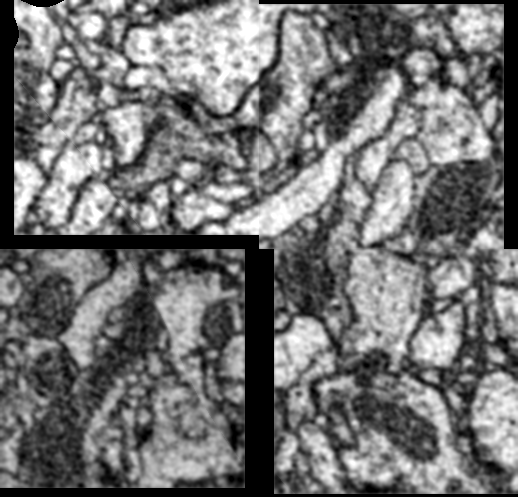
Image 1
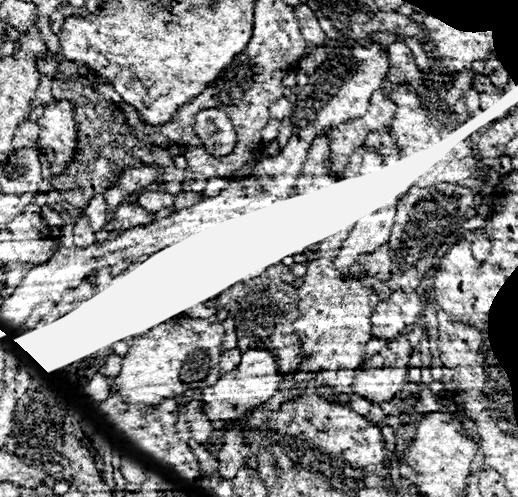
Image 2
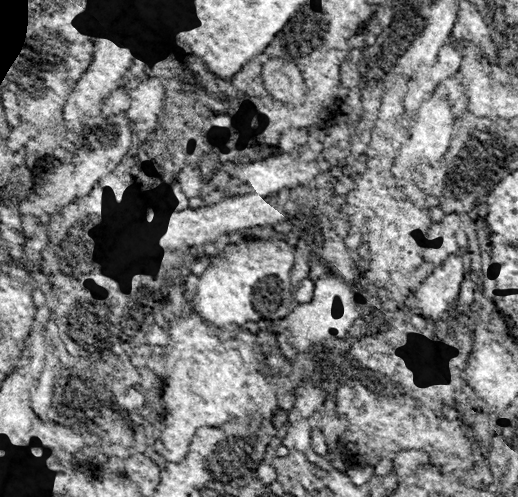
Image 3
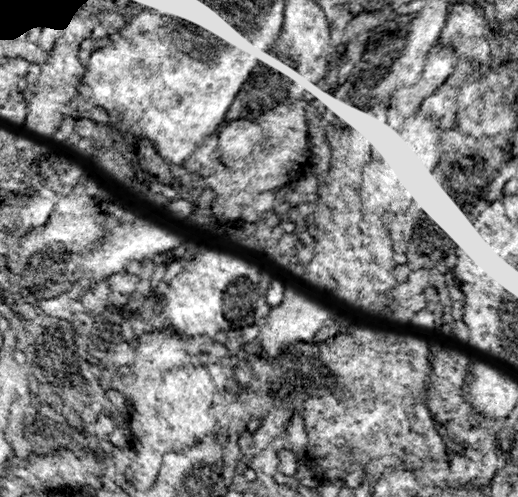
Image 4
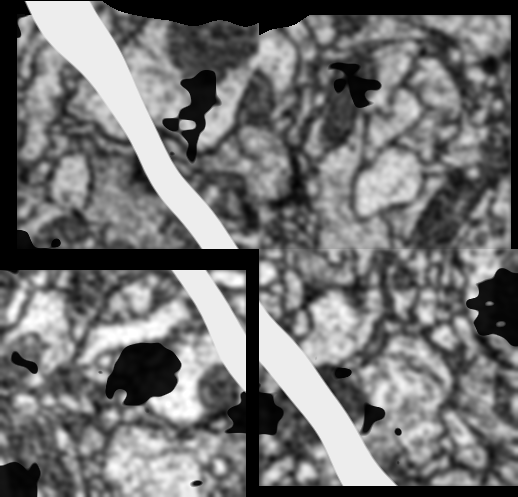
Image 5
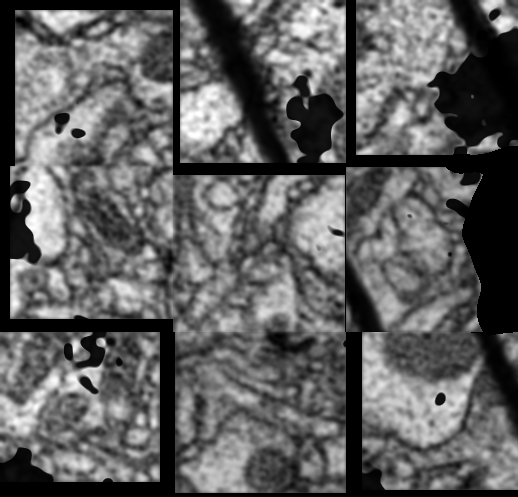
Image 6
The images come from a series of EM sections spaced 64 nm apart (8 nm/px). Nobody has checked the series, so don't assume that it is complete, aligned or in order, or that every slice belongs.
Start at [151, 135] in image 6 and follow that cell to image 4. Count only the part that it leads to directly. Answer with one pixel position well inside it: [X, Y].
[288, 462]

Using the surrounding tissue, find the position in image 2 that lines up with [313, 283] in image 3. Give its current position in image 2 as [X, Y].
[241, 351]

